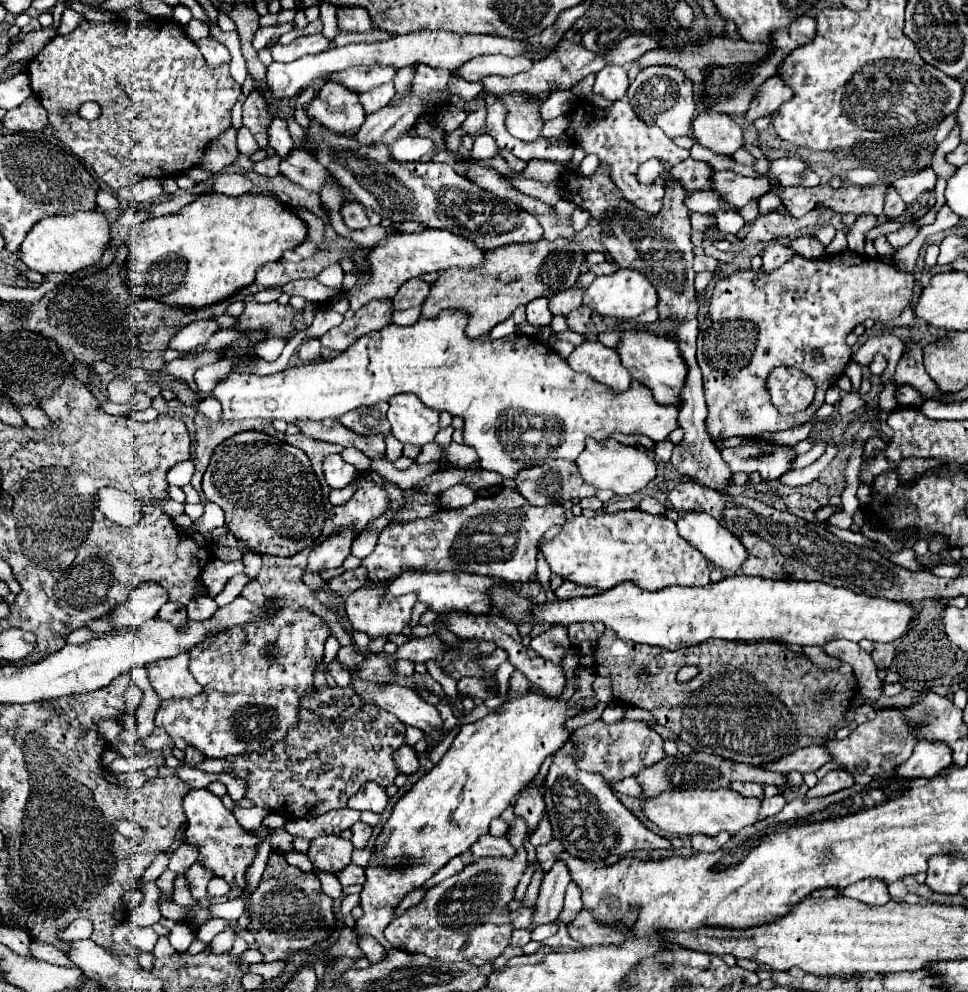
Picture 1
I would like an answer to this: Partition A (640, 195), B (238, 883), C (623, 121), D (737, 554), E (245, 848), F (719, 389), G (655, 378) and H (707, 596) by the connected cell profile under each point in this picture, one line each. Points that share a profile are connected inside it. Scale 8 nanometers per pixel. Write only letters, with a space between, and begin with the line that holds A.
A C
B E
D
F
G
H

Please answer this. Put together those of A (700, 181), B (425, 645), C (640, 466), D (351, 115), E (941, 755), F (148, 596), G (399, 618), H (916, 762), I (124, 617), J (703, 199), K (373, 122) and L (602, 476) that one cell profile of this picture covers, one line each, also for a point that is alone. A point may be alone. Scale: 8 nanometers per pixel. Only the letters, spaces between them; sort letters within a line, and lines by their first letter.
A
B
C L
D
E H
F I
G
J
K

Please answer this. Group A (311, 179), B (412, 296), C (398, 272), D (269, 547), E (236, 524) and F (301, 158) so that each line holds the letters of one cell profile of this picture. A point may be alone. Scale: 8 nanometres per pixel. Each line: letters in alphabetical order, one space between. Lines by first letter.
A F
B
C
D E

